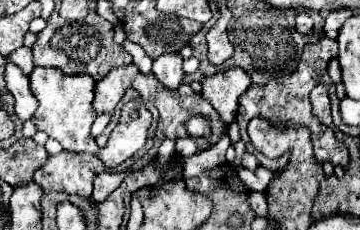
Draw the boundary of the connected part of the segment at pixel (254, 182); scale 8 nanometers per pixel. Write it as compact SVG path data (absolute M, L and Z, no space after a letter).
M259 167L255 171L249 171L249 169L239 169L237 171L237 177L245 183L245 187L249 191L265 191L269 181L275 177L275 171L269 171L265 167Z

